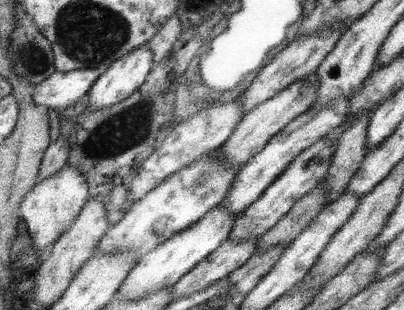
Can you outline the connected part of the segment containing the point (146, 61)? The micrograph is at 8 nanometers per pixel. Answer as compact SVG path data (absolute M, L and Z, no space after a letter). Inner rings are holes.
M148 43L115 60L90 87L88 110L102 110L122 103L146 80L154 63Z

